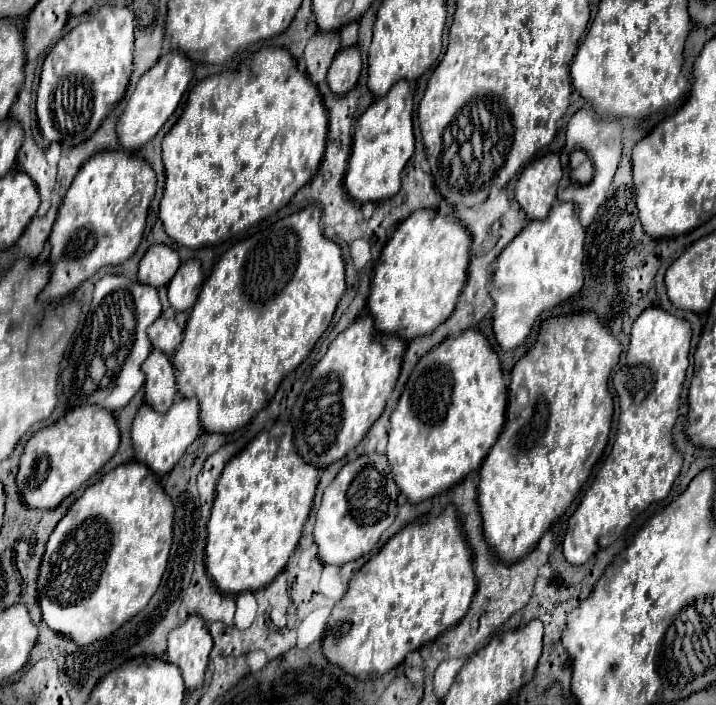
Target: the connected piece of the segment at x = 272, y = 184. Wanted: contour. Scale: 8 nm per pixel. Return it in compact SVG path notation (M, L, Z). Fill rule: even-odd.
M262 48L238 70L202 80L190 90L182 116L162 142L166 186L160 220L166 234L188 248L202 248L276 214L316 174L324 156L326 134L328 112L322 96L286 48Z

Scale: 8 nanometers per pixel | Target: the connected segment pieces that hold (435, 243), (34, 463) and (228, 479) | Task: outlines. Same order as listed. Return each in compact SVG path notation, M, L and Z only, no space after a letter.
M426 208L412 212L394 232L394 236L384 246L372 278L368 310L376 320L376 328L382 332L392 332L402 340L412 340L416 336L432 334L444 320L448 320L456 308L458 296L466 282L466 270L470 262L472 238L464 224L452 216L442 216L440 212Z
M92 404L68 410L56 424L34 432L26 442L16 476L22 500L40 510L56 508L116 454L118 444L120 430L112 412Z
M276 422L268 432L262 430L244 450L236 454L226 466L216 484L216 500L208 520L206 540L206 570L218 588L226 594L254 592L268 586L286 566L288 558L298 546L302 528L312 510L314 494L318 486L318 470L306 464L294 448L292 426L288 422Z

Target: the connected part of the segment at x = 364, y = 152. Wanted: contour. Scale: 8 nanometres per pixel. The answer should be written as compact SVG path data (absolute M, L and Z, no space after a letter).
M396 82L390 92L376 98L372 106L360 116L358 130L354 134L354 146L350 166L344 178L348 196L358 202L376 202L392 198L402 186L402 170L414 154L414 132L412 132L412 108L414 92L408 82Z

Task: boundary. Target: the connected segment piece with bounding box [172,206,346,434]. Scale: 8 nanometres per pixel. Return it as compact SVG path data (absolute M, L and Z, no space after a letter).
M308 206L292 216L286 216L282 220L278 220L276 224L272 224L270 228L258 232L258 234L252 234L248 236L246 240L234 244L214 266L212 274L208 276L208 280L204 282L204 288L200 290L200 296L192 308L192 314L188 318L188 324L186 324L186 330L184 330L184 340L182 344L178 346L176 354L172 356L172 366L174 366L174 372L176 372L176 386L178 386L178 392L184 396L184 398L196 398L198 404L200 404L200 424L206 432L220 432L220 434L230 434L238 428L242 428L258 410L262 410L270 398L276 394L278 390L278 384L282 382L282 378L286 374L290 374L292 370L296 370L304 358L310 354L310 350L314 348L316 340L324 334L324 330L328 328L330 320L332 320L332 314L336 310L336 304L340 302L340 298L344 296L346 292L346 262L342 258L342 250L340 246L326 238L324 232L322 232L322 210L318 206Z

